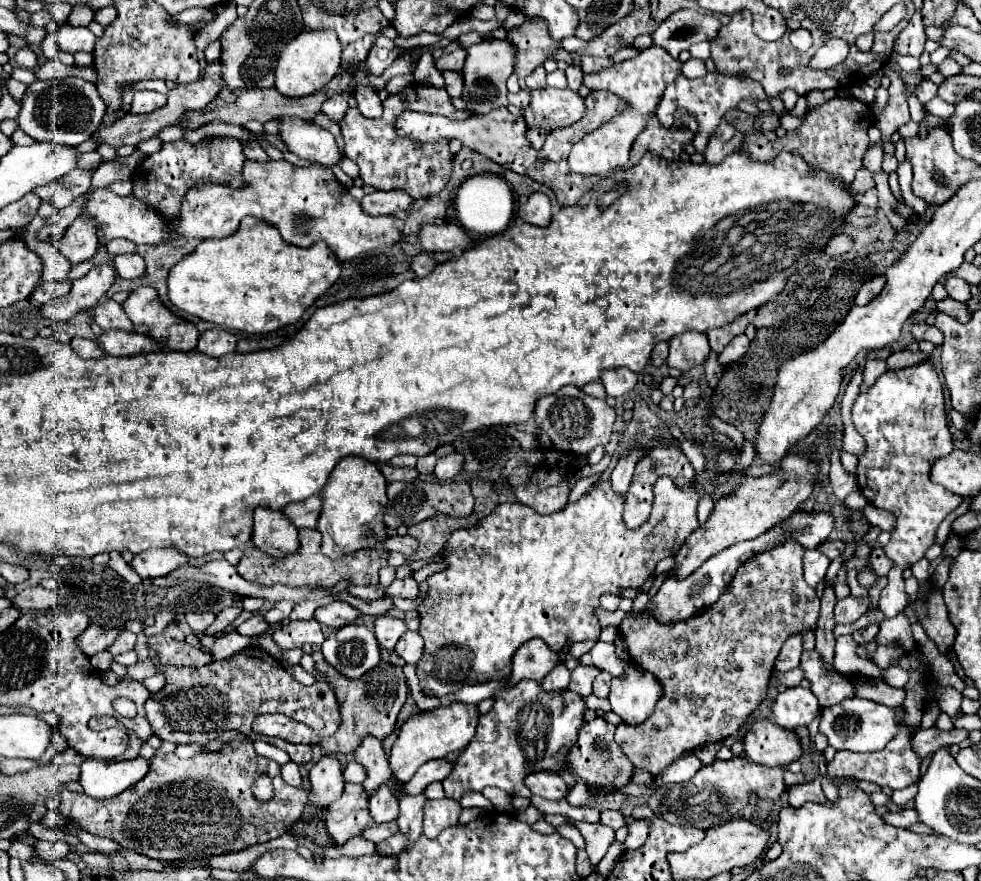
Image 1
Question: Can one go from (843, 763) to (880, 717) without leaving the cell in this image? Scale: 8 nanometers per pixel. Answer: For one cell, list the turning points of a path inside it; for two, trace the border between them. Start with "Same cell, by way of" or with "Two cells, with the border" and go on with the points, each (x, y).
Two cells, with the border (837, 751), (849, 750), (866, 753), (882, 750), (896, 736), (899, 730), (899, 726), (895, 721), (895, 707)

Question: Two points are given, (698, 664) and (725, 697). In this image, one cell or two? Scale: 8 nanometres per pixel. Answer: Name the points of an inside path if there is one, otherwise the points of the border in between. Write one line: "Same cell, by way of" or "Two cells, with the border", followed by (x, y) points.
Same cell, by way of (702, 688)

